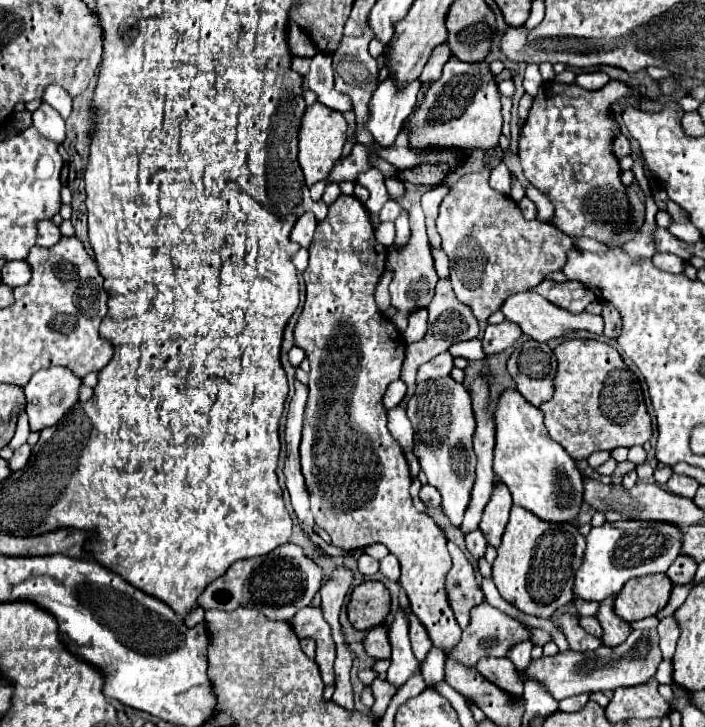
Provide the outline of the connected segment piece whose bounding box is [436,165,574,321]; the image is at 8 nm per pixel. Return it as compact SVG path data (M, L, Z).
M492 167L460 177L440 205L436 219L442 249L450 257L450 279L456 297L470 305L478 321L486 321L502 303L514 295L536 287L550 273L564 267L574 241L550 223L526 221L514 199L488 185Z

